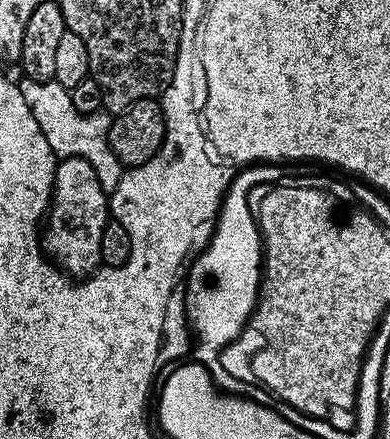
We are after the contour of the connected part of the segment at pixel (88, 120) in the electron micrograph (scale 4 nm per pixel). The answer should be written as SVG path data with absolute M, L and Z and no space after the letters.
M21 77L17 83L17 93L25 97L30 112L42 130L47 149L59 159L82 158L94 168L102 188L109 194L118 186L124 167L109 146L108 134L112 126L111 115L107 111L79 114L71 103L71 91L62 88L55 79L40 82Z

